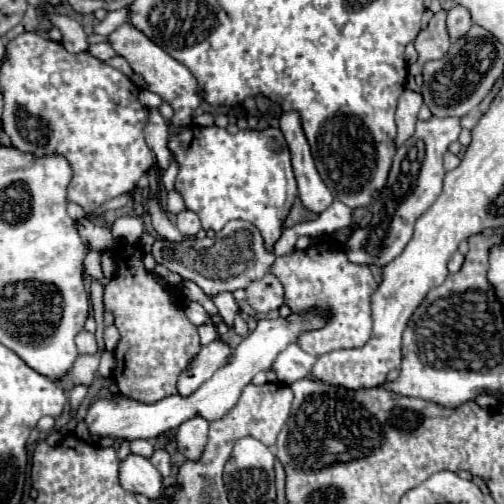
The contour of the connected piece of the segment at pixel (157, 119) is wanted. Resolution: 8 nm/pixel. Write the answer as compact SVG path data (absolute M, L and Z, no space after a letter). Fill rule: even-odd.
M151 109L149 113L151 113L151 117L149 117L149 123L145 127L145 141L153 149L159 167L165 171L165 167L169 165L169 157L171 157L169 147L167 147L167 141L169 141L169 125L161 117L159 109Z

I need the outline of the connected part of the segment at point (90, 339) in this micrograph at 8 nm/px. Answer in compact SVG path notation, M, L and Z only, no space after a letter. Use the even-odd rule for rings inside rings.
M81 331L81 333L75 337L75 345L77 345L79 353L95 353L95 349L97 349L95 335L89 333L89 331Z

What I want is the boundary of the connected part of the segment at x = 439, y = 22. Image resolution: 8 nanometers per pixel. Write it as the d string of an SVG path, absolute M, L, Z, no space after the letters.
M441 11L437 15L433 15L427 29L417 35L415 49L419 53L419 61L409 65L409 73L419 75L425 61L441 59L447 53L449 47L451 47L451 43L449 43L449 35L447 35L447 29L445 29L445 11Z

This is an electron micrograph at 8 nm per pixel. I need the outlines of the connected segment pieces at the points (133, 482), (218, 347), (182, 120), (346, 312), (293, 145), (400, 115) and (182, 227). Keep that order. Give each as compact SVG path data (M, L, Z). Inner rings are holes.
M127 455L119 461L119 483L131 493L141 493L149 499L159 499L163 495L163 483L157 469L139 455Z
M213 341L209 345L205 345L199 355L187 365L187 369L179 375L179 395L189 395L193 393L203 381L207 381L219 367L227 365L231 361L233 349L227 341Z
M123 23L107 39L113 45L113 49L117 51L117 55L125 57L129 61L129 65L133 67L133 71L143 75L143 79L147 81L147 89L153 91L153 93L157 93L163 101L167 101L175 109L175 115L169 121L171 127L179 129L179 127L191 125L191 113L201 103L201 97L197 95L197 87L199 85L197 85L195 77L191 75L191 71L185 65L181 65L177 59L173 59L169 53L165 53L161 47L157 47L151 39L147 39L131 23Z
M319 239L315 245L289 255L277 257L271 265L271 273L281 281L285 289L285 305L291 313L325 313L329 321L315 331L299 335L297 345L311 355L325 355L337 349L363 347L373 329L371 321L371 295L377 289L377 281L371 269L365 265L351 263L343 249L333 247L327 239Z
M283 113L281 131L283 131L287 147L291 151L293 173L295 173L295 179L297 179L299 197L301 197L303 205L309 211L315 211L315 213L325 211L331 205L333 195L317 173L317 167L315 167L315 161L311 157L309 145L305 141L297 113Z
M403 91L403 95L399 97L399 105L397 105L397 139L395 145L401 147L413 133L415 133L415 123L417 123L417 113L419 107L423 105L423 95L421 93L411 93L411 91Z
M185 209L177 215L177 229L181 231L183 237L193 237L199 229L201 229L201 221L197 217L197 213Z

